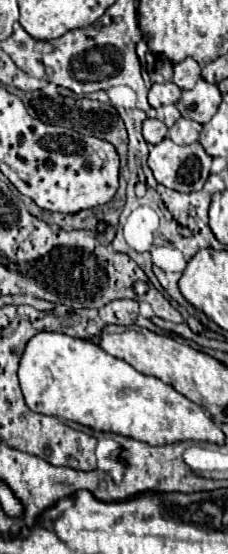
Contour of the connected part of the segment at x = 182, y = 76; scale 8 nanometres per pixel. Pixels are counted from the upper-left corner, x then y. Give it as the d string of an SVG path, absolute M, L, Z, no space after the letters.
M192 57L174 65L174 83L180 89L192 89L198 79L200 79L200 65Z

